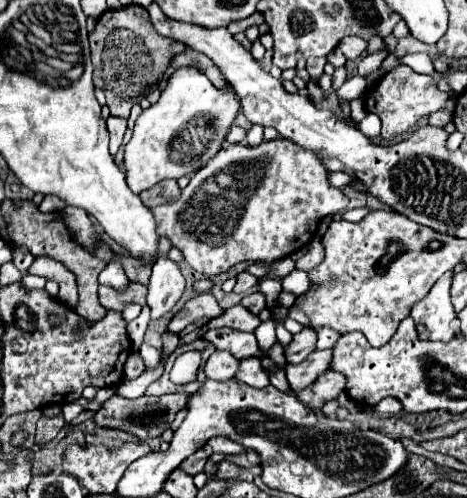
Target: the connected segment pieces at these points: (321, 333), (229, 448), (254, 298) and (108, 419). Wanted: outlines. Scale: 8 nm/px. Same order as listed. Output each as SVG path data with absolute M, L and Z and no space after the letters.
M316 328L318 334L318 342L316 342L316 350L324 350L334 346L334 342L338 340L338 332L332 328Z
M216 436L216 438L210 438L210 448L214 450L214 452L220 452L220 454L226 454L226 456L232 456L232 454L242 454L242 452L246 452L246 448L242 446L242 444L238 444L238 442L234 442L234 440L230 440L230 438L226 438L226 436Z
M256 292L256 294L250 294L242 300L242 306L246 306L252 314L260 314L264 308L266 308L266 302L264 302L264 294L262 292Z
M164 394L164 396L140 396L136 400L126 400L120 396L112 396L110 400L106 400L104 408L96 412L94 420L98 426L108 426L108 428L120 428L126 432L136 434L140 440L148 440L154 436L160 436L164 430L170 428L174 416L178 410L186 408L190 400L190 394Z

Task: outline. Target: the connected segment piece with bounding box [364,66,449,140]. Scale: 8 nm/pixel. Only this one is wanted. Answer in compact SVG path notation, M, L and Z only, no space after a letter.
M396 66L386 76L382 76L374 88L370 88L366 92L364 106L366 106L368 112L374 112L374 114L380 116L380 120L382 120L382 138L394 140L400 134L414 128L416 122L422 116L442 110L446 106L448 98L447 93L440 92L436 88L436 84L434 84L434 80L430 76L418 74L408 66Z

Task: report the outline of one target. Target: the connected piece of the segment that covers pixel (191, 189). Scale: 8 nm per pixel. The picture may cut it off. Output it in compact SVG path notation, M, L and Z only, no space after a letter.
M278 138L262 142L256 148L242 144L222 148L198 174L194 174L178 202L158 206L152 212L158 222L158 234L168 236L194 270L214 276L228 272L240 262L274 262L306 248L314 240L320 220L328 214L346 210L346 206L348 198L340 188L328 182L328 170L322 160L286 138Z

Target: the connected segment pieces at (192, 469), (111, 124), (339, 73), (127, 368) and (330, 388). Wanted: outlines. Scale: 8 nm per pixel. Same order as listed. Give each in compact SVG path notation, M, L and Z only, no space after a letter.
M196 450L190 458L186 458L186 460L180 464L180 468L182 468L186 474L196 476L198 472L202 472L206 460L208 460L208 454L206 454L204 450Z
M108 118L108 132L110 132L110 154L114 156L122 144L124 132L126 132L126 120L124 118Z
M341 66L339 68L336 68L333 75L333 88L331 92L325 93L324 98L327 99L331 93L335 92L337 89L339 89L342 84L346 81L347 79L347 70L344 68L344 66Z
M132 352L130 354L130 358L126 360L126 364L124 364L124 376L128 378L128 380L132 380L132 378L138 378L142 372L144 372L144 360L142 360L142 356L138 354L138 352Z
M332 370L324 372L312 386L312 394L314 398L306 404L306 408L310 412L320 412L322 406L330 400L336 400L340 392L344 392L344 384L346 380L342 378L342 374L334 374Z

